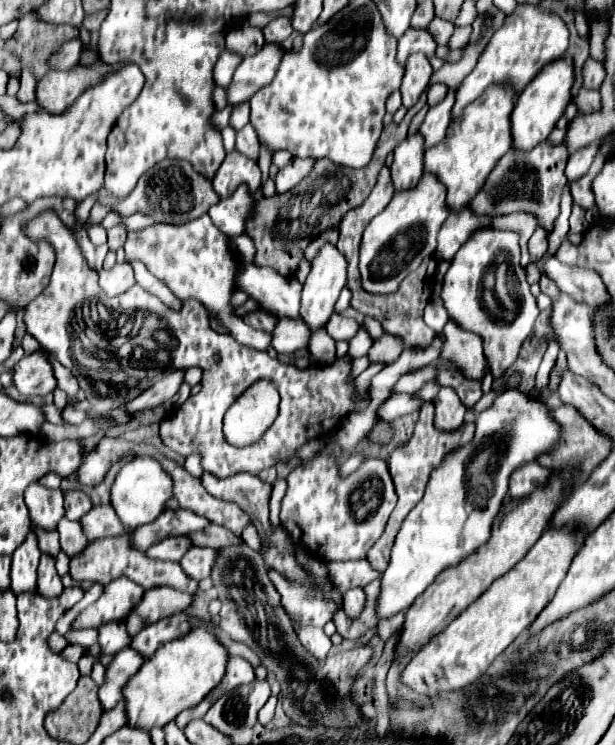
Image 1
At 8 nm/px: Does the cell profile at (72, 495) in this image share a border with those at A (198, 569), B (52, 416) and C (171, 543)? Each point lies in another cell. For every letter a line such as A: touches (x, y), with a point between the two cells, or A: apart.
A: apart
B: apart
C: apart

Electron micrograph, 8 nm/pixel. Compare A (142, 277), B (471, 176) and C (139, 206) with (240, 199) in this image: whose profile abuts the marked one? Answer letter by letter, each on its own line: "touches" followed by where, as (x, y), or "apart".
A: apart
B: apart
C: touches (213, 204)

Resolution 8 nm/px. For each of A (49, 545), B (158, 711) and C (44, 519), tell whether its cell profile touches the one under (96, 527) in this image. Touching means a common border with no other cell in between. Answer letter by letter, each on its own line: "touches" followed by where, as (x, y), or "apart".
A: apart
B: apart
C: apart

